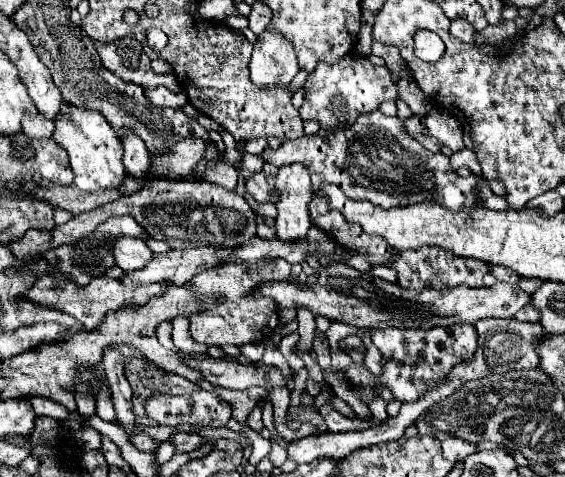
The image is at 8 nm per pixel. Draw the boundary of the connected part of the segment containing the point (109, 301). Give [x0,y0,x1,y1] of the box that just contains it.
[24,277,170,331]

